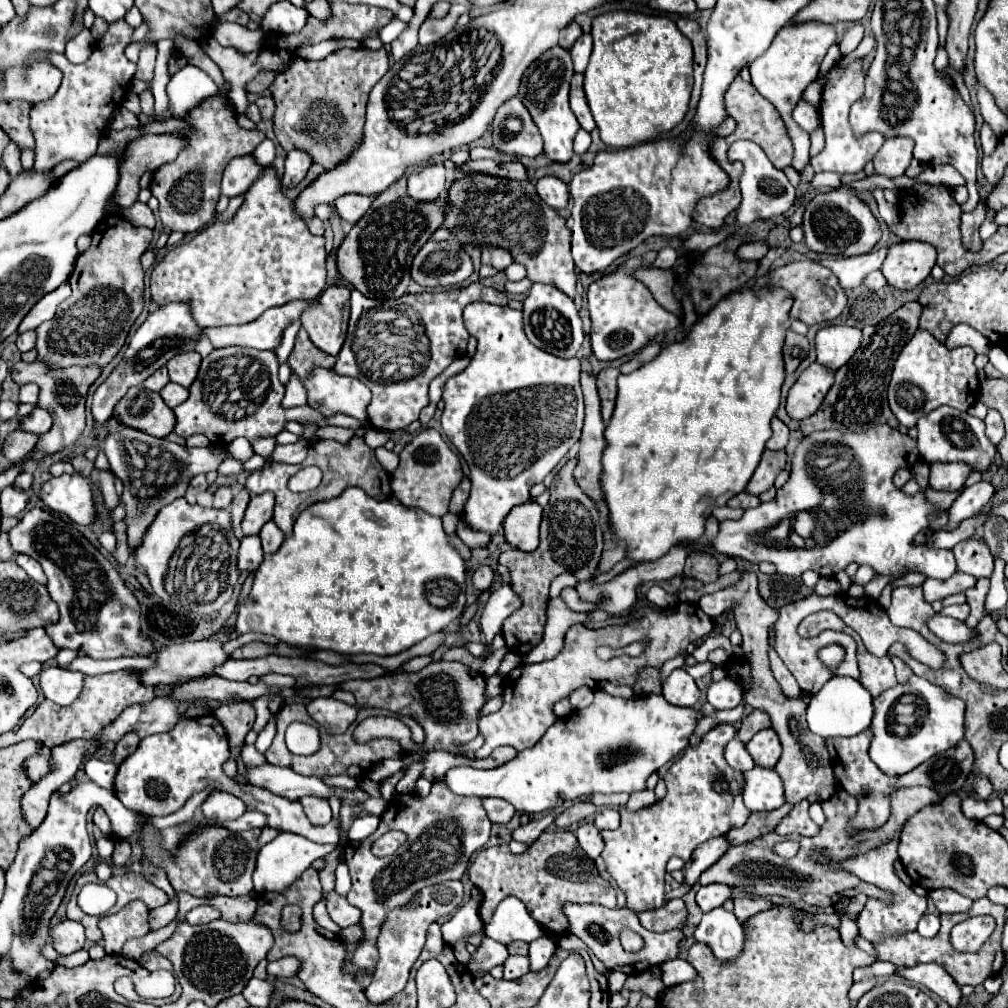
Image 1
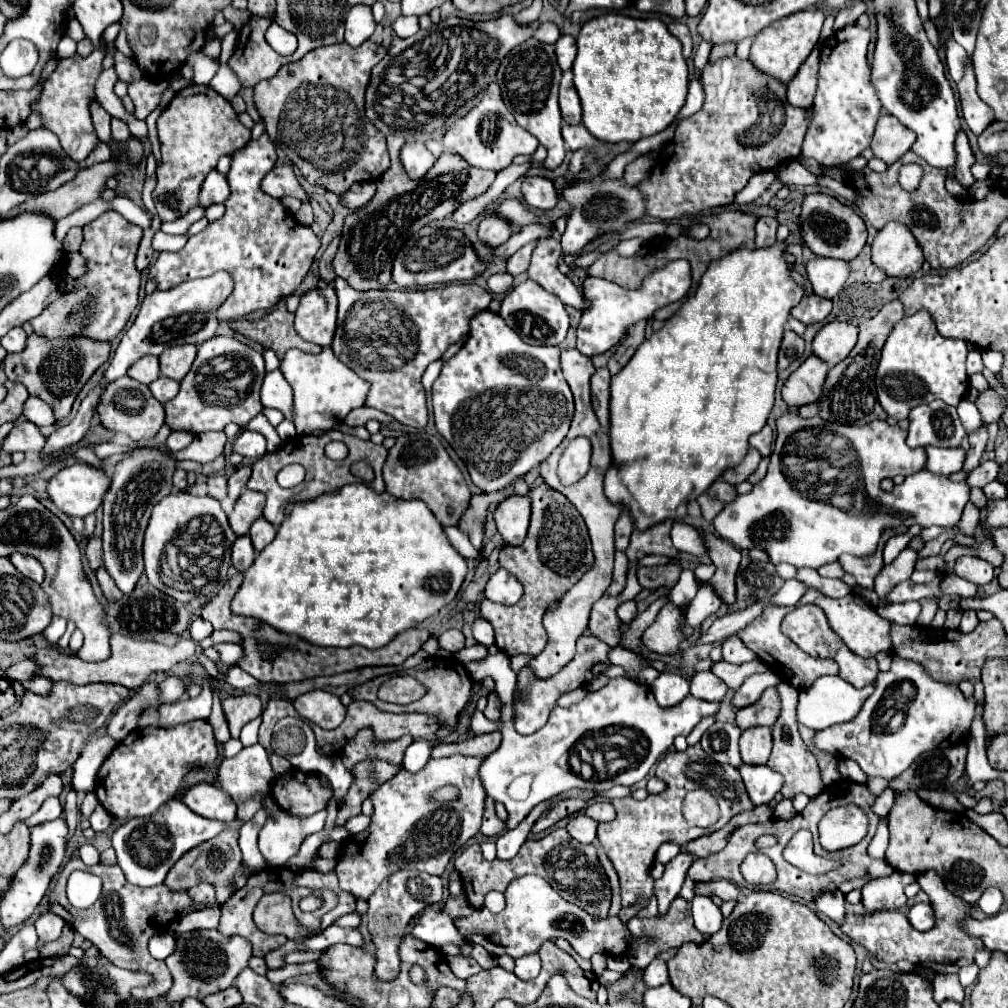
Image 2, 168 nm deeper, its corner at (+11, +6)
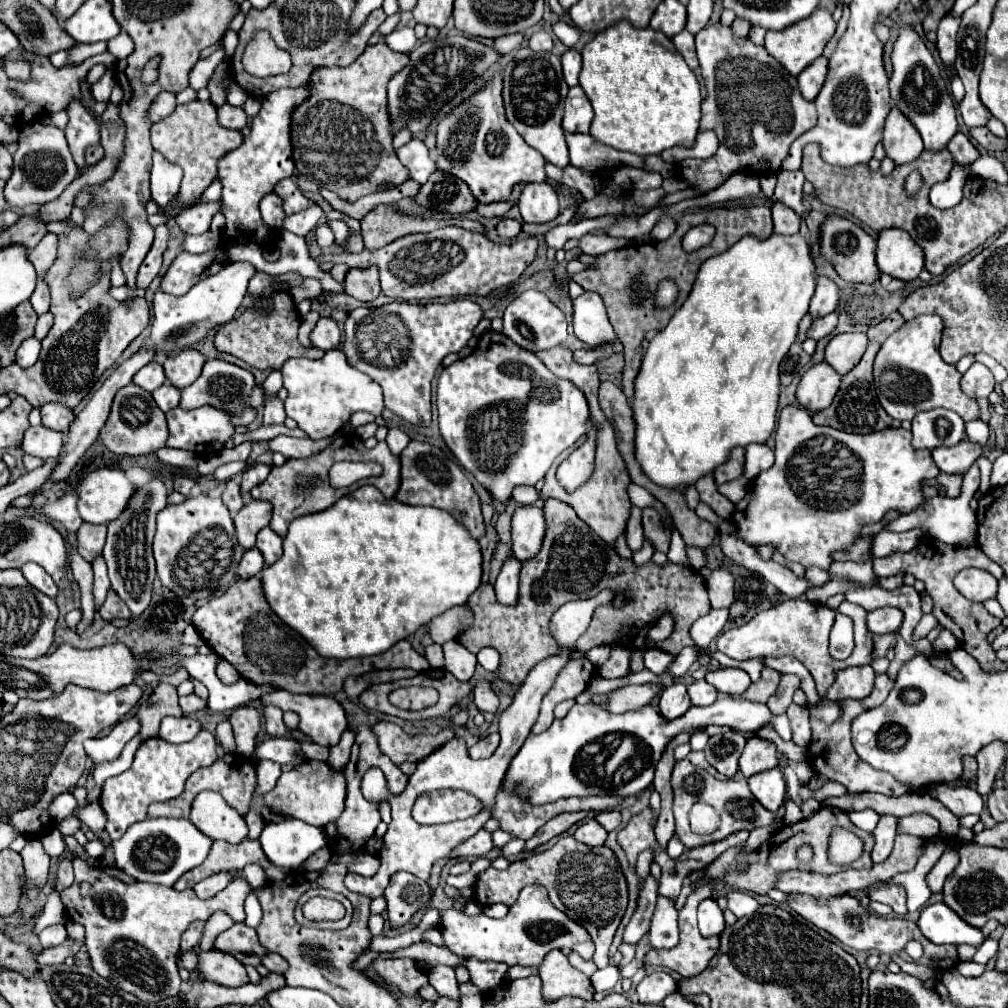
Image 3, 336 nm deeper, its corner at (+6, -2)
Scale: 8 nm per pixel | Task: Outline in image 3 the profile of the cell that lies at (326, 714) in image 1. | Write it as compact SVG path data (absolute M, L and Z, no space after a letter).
M282 689L264 695L261 702L278 705L282 711L298 713L298 731L302 731L312 743L324 747L336 745L346 729L344 709L330 695L294 695Z

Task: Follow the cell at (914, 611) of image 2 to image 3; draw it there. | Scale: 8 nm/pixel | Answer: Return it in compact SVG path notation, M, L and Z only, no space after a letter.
M882 607L882 609L874 609L866 615L866 627L868 631L882 635L882 633L894 633L898 631L898 627L902 625L904 613L896 607Z

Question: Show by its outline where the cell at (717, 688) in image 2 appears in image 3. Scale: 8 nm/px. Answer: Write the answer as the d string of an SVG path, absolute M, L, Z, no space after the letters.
M702 679L702 681L694 681L688 685L688 695L690 695L692 705L704 707L704 705L712 705L716 701L718 691Z

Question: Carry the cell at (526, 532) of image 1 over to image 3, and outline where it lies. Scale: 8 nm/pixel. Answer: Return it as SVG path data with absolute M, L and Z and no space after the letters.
M518 507L512 517L512 553L520 561L538 555L546 535L546 519L542 507Z

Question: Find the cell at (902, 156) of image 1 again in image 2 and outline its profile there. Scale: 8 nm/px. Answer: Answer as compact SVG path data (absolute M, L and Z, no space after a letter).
M881 115L871 141L871 149L877 159L893 165L911 149L913 141L915 133L911 129L901 125L893 115Z

